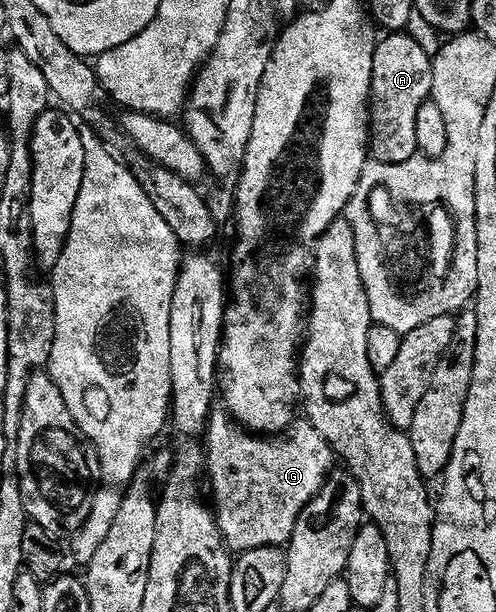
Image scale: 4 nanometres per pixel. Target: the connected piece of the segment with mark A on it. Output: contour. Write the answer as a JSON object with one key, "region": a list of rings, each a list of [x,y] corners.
{"region":[[[387,34],[376,43],[373,54],[373,78],[371,79],[371,102],[369,105],[369,156],[375,164],[398,166],[415,160],[417,146],[417,112],[432,99],[434,66],[433,56],[427,53],[411,34]]]}

